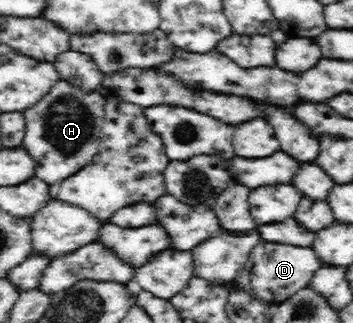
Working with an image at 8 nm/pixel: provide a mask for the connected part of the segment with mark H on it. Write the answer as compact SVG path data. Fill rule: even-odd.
M58 81L37 103L23 111L26 131L23 148L35 161L35 176L50 185L74 175L99 152L107 98L98 90L84 90L70 81Z

